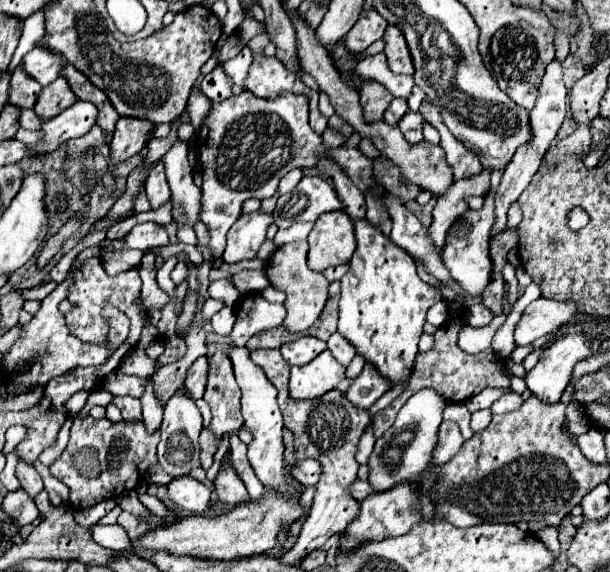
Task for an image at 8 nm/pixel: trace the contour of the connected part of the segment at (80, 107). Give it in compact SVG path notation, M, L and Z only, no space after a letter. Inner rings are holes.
M77 100L73 106L63 110L59 116L45 120L45 124L41 128L45 132L45 140L35 146L29 146L27 154L53 152L63 142L85 136L87 132L91 132L93 126L97 126L97 116L99 116L99 112L97 112L95 104Z

